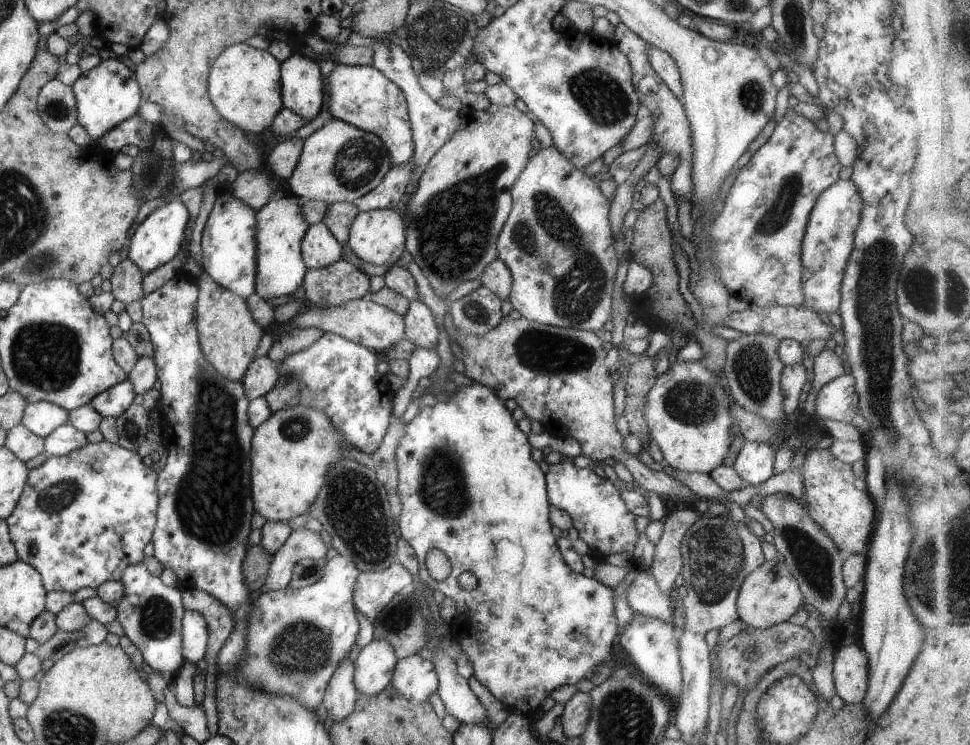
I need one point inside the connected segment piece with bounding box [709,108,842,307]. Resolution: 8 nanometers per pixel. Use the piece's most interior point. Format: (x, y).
(757, 238)

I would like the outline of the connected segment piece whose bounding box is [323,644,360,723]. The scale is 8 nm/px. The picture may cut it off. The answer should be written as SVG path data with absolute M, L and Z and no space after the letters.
M355 644L352 652L339 662L339 667L328 681L323 701L327 712L332 714L334 723L346 718L356 706L359 692L354 682L354 673L355 658L358 656L359 650L360 648Z

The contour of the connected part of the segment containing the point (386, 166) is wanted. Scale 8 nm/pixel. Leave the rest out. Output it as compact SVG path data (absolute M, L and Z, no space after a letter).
M332 117L303 140L302 154L287 181L291 194L297 198L318 199L328 204L354 202L375 189L392 165L388 146L377 134Z

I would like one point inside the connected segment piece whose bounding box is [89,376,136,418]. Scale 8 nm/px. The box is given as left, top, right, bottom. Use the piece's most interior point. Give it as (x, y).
(111, 403)

